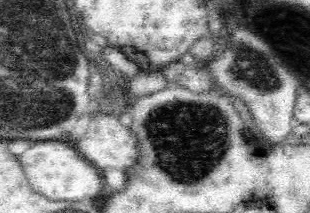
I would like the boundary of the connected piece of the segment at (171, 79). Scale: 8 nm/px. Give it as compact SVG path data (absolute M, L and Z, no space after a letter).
M174 60L160 69L167 78L168 84L178 85L194 92L207 91L213 82L213 78L204 64L196 68L192 64Z

